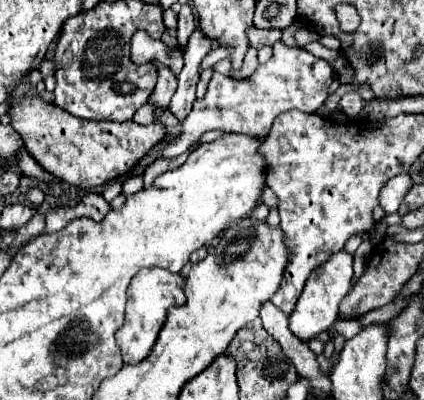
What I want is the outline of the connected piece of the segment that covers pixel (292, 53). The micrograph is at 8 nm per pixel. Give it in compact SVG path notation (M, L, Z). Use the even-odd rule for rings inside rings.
M282 41L272 45L274 57L262 65L246 79L246 81L230 81L230 77L222 73L214 73L206 91L206 97L194 101L194 107L188 119L182 123L180 135L176 141L168 143L156 159L178 157L186 153L190 145L198 141L198 137L210 129L234 131L244 135L266 135L272 127L272 121L290 109L298 109L304 113L314 113L322 107L328 97L328 87L334 81L334 69L326 59L314 57L304 49L290 49Z

